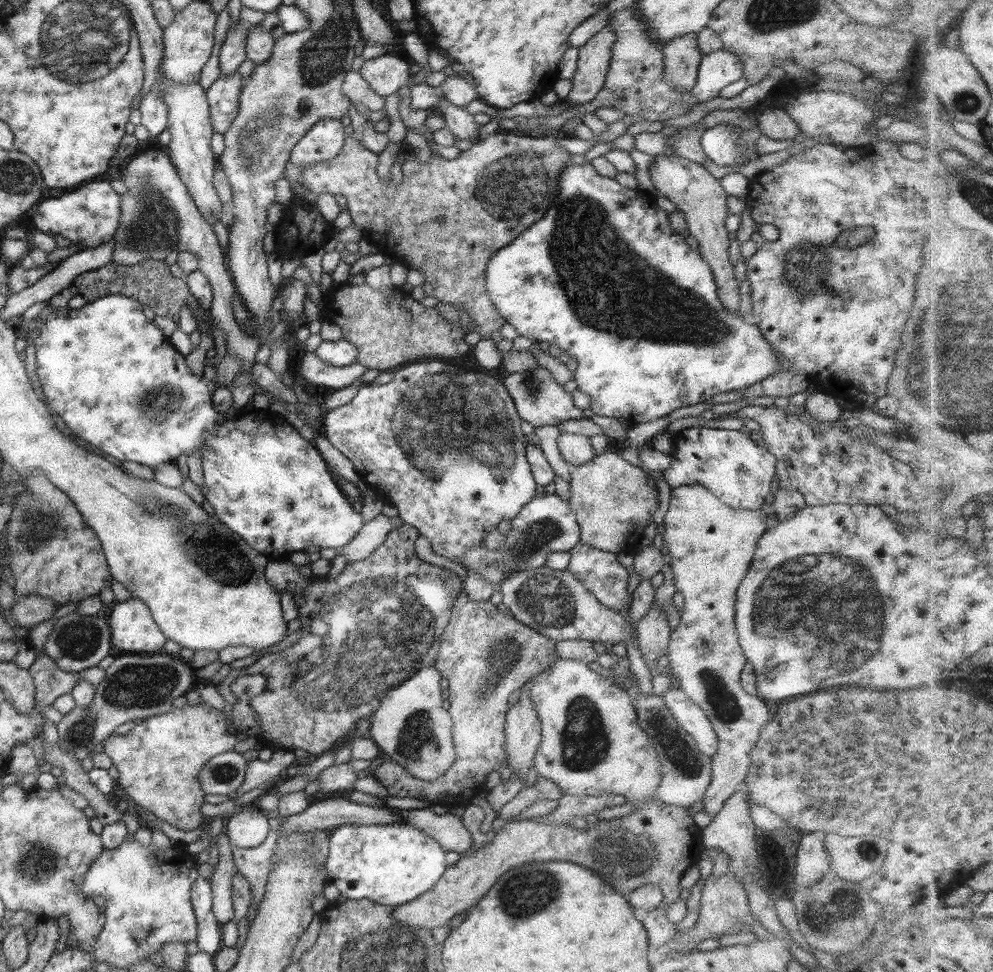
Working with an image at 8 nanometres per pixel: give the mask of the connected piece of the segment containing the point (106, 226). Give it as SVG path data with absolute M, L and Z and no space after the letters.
M89 181L80 184L77 189L59 197L43 200L32 216L32 224L39 232L54 236L57 234L70 240L71 244L83 244L85 249L95 248L112 238L119 224L119 195L111 189L108 181Z

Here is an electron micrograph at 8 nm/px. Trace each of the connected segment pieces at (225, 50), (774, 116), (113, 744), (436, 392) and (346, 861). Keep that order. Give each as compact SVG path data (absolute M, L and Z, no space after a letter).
M248 23L236 25L226 32L218 52L219 77L227 77L237 72L237 68L246 59L245 36L249 30Z
M767 108L765 112L759 114L759 118L756 120L761 134L771 140L793 140L799 134L797 124L784 110Z
M200 701L197 705L185 703L181 708L172 707L169 712L149 716L125 735L112 732L102 740L101 745L102 752L111 759L113 768L119 773L115 781L116 789L122 790L125 797L142 811L150 812L177 830L188 831L201 827L204 821L200 806L204 804L205 792L198 780L201 766L217 754L233 751L235 743L234 734L227 728L225 714Z
M465 354L457 358L457 367L450 361L419 362L407 364L393 370L393 379L387 384L366 383L360 386L355 396L347 404L339 405L323 413L321 435L336 450L339 450L347 460L353 463L355 471L368 488L373 488L376 494L397 509L399 519L409 526L417 529L418 535L426 538L430 549L439 556L455 559L460 558L467 549L483 546L482 538L485 531L496 528L501 520L511 520L517 516L521 505L531 501L535 492L536 482L530 472L530 466L525 456L525 446L528 443L526 436L520 430L521 419L516 412L514 402L505 387L488 376L485 371L473 373L465 371Z
M385 824L385 825L346 825L339 826L334 830L328 831L328 856L326 857L324 868L327 872L327 879L331 884L334 884L341 896L345 896L351 900L367 899L377 904L387 907L397 907L400 904L405 904L415 900L417 896L427 892L436 882L440 876L445 872L447 866L444 858L444 851L433 841L429 836L419 829L412 828L409 824Z

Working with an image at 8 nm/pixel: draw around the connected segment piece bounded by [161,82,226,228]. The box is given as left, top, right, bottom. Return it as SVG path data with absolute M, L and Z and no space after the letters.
M197 83L167 84L161 90L164 107L167 110L166 129L170 132L170 141L167 144L167 156L179 174L181 182L185 185L194 205L207 224L213 228L216 221L226 210L226 205L221 203L215 188L212 176L215 172L217 156L211 152L209 140L214 130L209 122L209 104L206 100L204 88Z

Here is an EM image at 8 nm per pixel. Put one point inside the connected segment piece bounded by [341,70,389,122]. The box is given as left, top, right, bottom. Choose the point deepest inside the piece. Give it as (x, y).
(355, 89)

